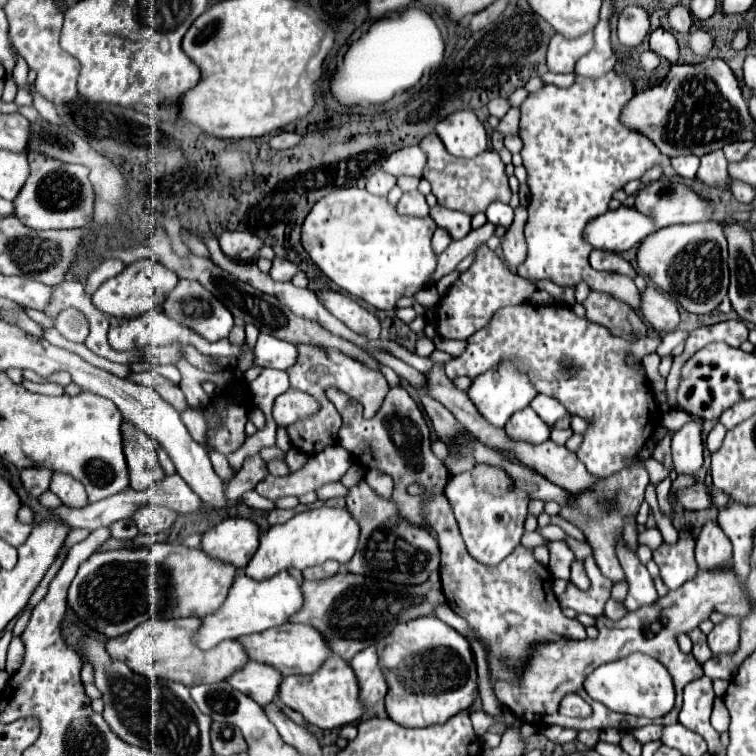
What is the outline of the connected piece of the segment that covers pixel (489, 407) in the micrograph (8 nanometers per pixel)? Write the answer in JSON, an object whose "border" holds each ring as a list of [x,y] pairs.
{"border":[[[501,360],[497,366],[487,370],[485,374],[477,376],[473,380],[471,388],[467,390],[467,394],[473,400],[473,404],[477,404],[477,410],[481,412],[481,416],[485,416],[485,420],[489,420],[495,426],[505,426],[505,422],[511,418],[511,414],[529,406],[529,402],[537,396],[537,390],[531,384],[529,376],[525,372],[521,372],[521,368],[517,364],[513,364],[511,360]]]}

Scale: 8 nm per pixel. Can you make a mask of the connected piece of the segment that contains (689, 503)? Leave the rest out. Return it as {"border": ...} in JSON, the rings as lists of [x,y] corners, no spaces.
{"border":[[[697,482],[689,488],[685,488],[685,492],[681,492],[681,500],[677,500],[677,502],[689,510],[701,510],[701,508],[713,506],[713,498],[703,482]]]}

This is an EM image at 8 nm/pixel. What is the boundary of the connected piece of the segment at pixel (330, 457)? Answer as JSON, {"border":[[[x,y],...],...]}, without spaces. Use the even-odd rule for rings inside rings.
{"border":[[[333,444],[325,450],[321,450],[317,456],[311,456],[307,464],[287,476],[271,476],[267,474],[259,484],[257,492],[269,500],[277,500],[281,496],[301,496],[305,492],[317,490],[325,482],[341,480],[341,476],[347,472],[347,468],[353,464],[353,458],[349,452]]]}

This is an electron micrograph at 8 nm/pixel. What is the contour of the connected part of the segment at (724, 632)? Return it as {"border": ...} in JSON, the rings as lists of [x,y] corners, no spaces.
{"border":[[[725,616],[723,622],[715,624],[715,628],[707,636],[711,652],[713,654],[733,652],[733,648],[739,644],[739,628],[741,628],[739,616]]]}

